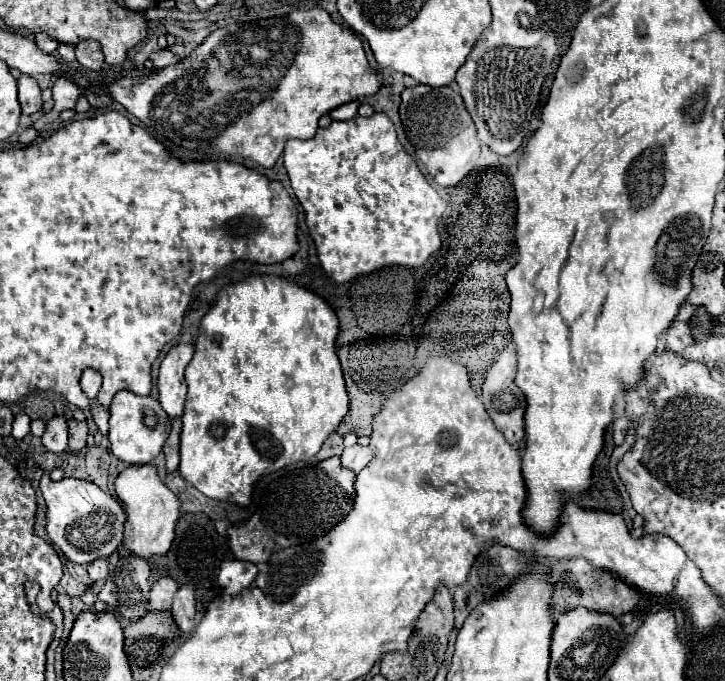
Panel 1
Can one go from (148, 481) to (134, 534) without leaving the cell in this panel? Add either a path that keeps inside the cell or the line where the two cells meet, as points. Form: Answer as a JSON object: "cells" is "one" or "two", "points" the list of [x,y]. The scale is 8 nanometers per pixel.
{"cells":"one","points":[[144,508]]}

